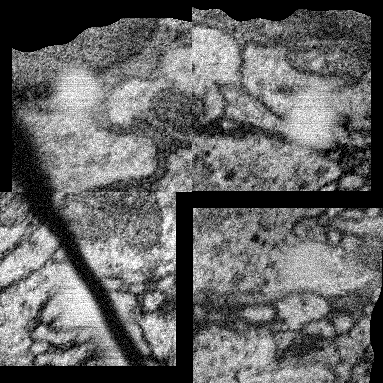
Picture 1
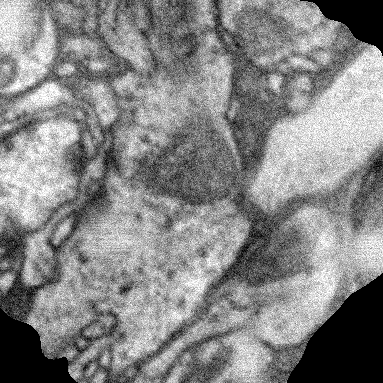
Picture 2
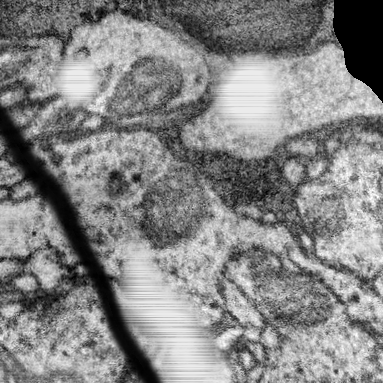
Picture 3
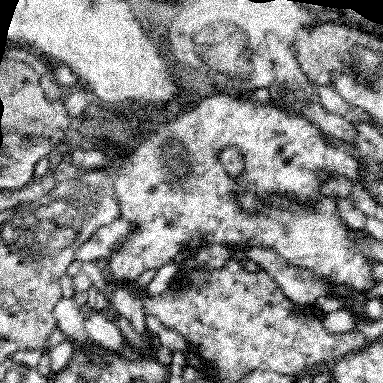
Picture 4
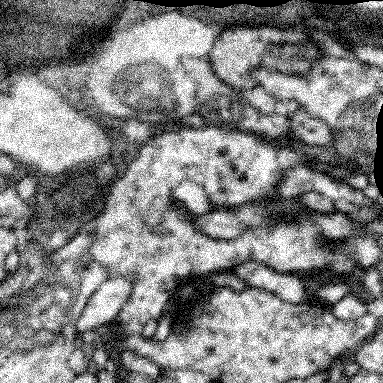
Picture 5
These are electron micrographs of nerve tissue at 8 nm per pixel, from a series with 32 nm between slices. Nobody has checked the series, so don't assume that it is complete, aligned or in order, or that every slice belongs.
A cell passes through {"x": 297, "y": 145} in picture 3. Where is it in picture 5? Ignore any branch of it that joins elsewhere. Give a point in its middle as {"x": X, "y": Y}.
{"x": 3, "y": 164}

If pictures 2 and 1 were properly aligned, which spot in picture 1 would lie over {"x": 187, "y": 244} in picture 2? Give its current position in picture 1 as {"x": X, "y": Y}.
{"x": 195, "y": 178}

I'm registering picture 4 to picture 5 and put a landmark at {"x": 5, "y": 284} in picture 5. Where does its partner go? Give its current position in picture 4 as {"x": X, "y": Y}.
{"x": 25, "y": 187}

